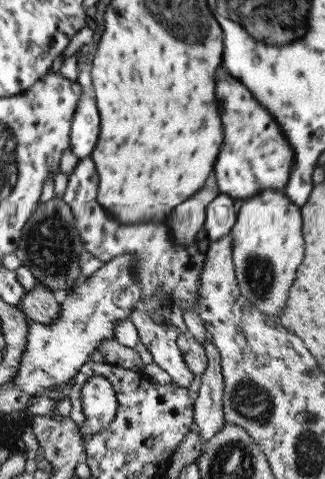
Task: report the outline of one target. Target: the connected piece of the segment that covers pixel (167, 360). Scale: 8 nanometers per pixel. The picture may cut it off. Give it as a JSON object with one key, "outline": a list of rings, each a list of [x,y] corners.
{"outline":[[[140,305],[131,310],[129,320],[137,329],[138,340],[149,350],[152,362],[170,377],[170,383],[183,389],[193,389],[197,383],[179,352],[177,329],[173,325],[157,325]]]}

